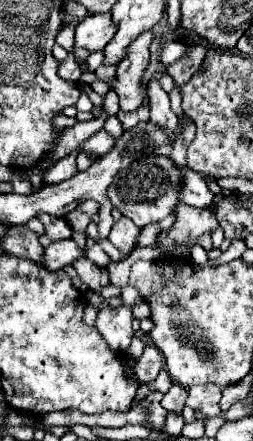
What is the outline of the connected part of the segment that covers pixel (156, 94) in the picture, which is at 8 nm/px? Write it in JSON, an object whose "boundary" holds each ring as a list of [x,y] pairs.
{"boundary":[[[157,76],[149,82],[147,94],[151,100],[151,122],[155,122],[157,126],[163,126],[165,132],[169,134],[169,138],[173,140],[175,128],[179,126],[179,118],[173,114],[173,110],[169,106],[169,94],[161,88]]]}

